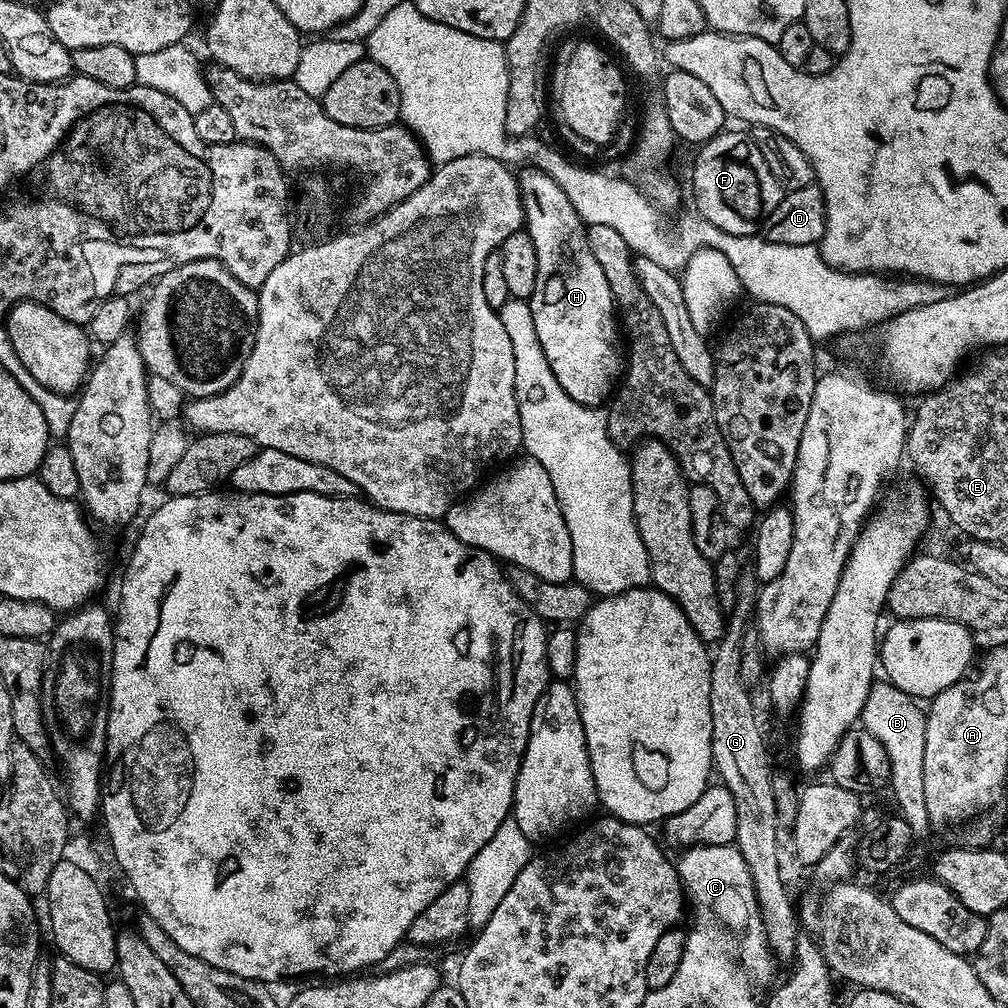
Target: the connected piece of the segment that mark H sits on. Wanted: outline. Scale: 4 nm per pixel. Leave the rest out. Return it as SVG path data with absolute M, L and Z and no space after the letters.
M527 166L519 169L518 179L526 231L538 258L536 285L530 301L538 342L550 370L554 370L554 378L558 378L558 386L562 386L562 390L566 390L574 402L587 408L600 408L603 400L607 401L617 391L626 372L626 352L622 347L622 332L614 315L610 282L606 282L606 274L602 274L602 266L598 266L598 258L594 258L588 246L586 225L575 212L570 198L566 198L562 186L558 186L550 174Z

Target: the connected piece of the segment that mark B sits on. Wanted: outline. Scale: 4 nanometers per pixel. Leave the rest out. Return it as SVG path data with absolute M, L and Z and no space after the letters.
M876 680L863 706L860 724L868 733L874 734L885 747L891 764L889 789L900 806L899 815L903 816L906 822L910 822L913 833L920 834L930 828L923 781L926 717L923 709L920 710L915 704L917 703L913 697L898 690L887 680Z

